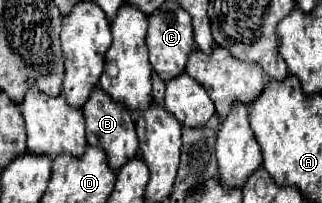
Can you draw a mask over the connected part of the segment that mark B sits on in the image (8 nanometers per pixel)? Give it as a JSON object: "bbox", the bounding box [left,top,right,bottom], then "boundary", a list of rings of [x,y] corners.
{"bbox":[82,87,138,171],"boundary":[[[94,87],[88,101],[82,107],[84,119],[86,119],[86,139],[90,145],[100,145],[108,155],[108,165],[112,171],[118,171],[130,157],[138,153],[138,137],[134,129],[134,121],[128,113],[128,109],[122,103],[116,103],[108,93],[104,93],[100,87]]]}

